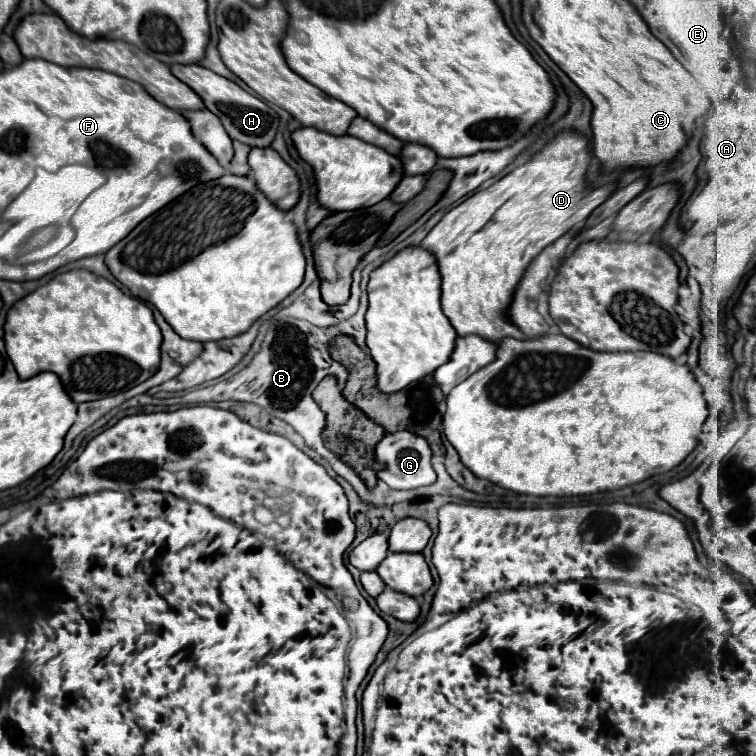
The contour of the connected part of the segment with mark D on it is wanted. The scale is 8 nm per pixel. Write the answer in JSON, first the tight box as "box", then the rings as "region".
{"box":[422,130,616,342],"region":[[[562,130],[542,150],[538,150],[528,162],[514,168],[510,174],[494,182],[490,188],[474,192],[468,200],[452,208],[422,240],[440,266],[442,274],[442,310],[456,328],[458,336],[480,334],[492,342],[500,342],[506,336],[524,340],[524,334],[506,320],[506,308],[512,300],[514,288],[518,286],[528,264],[548,244],[560,238],[564,232],[584,222],[594,208],[598,208],[614,190],[616,184],[600,188],[586,188],[586,170],[590,166],[588,138],[576,130]]]}

